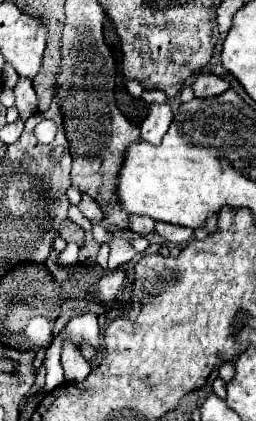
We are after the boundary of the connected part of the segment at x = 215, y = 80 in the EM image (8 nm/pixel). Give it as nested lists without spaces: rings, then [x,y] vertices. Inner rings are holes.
[[[200,74],[192,86],[194,96],[196,98],[210,98],[210,96],[218,96],[222,92],[226,92],[230,88],[228,80],[222,80],[218,76],[212,74]]]

